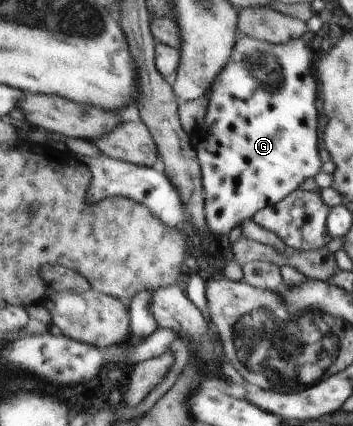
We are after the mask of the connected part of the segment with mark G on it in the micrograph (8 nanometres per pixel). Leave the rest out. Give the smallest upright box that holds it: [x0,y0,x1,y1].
[194,32,320,237]

